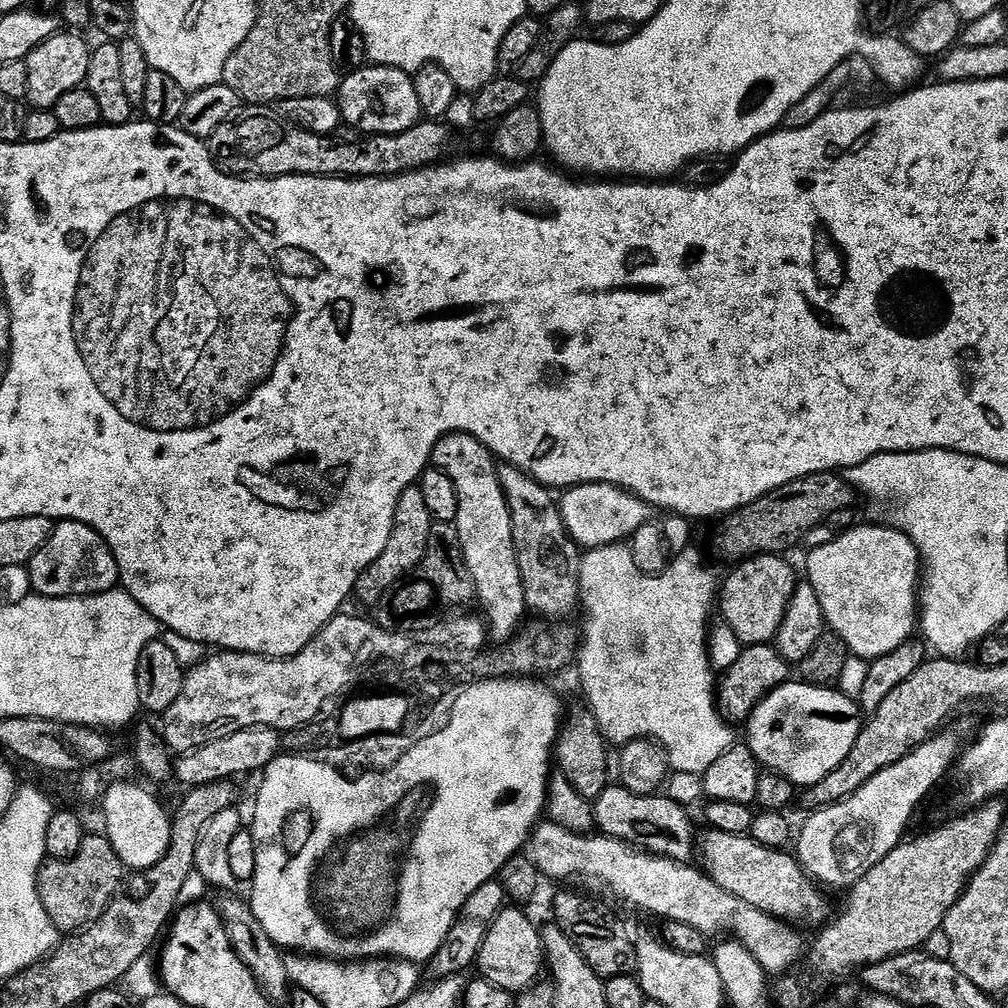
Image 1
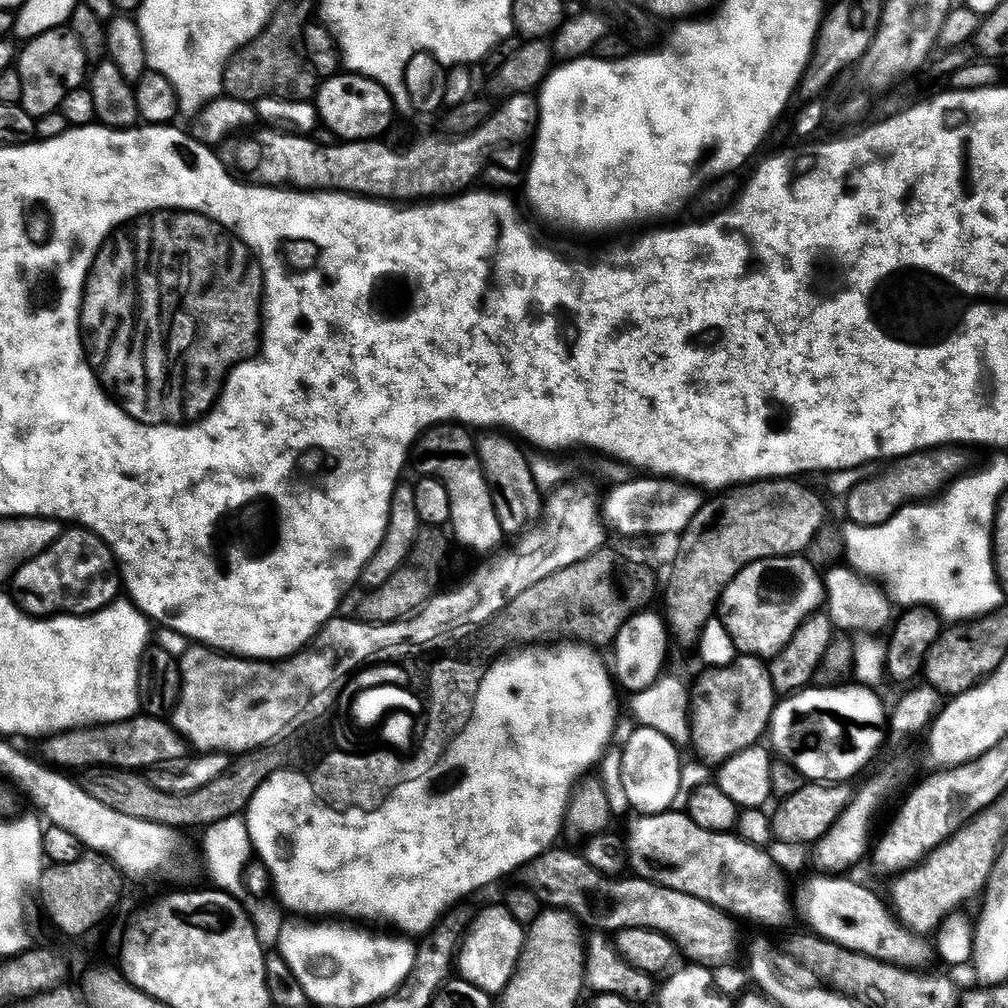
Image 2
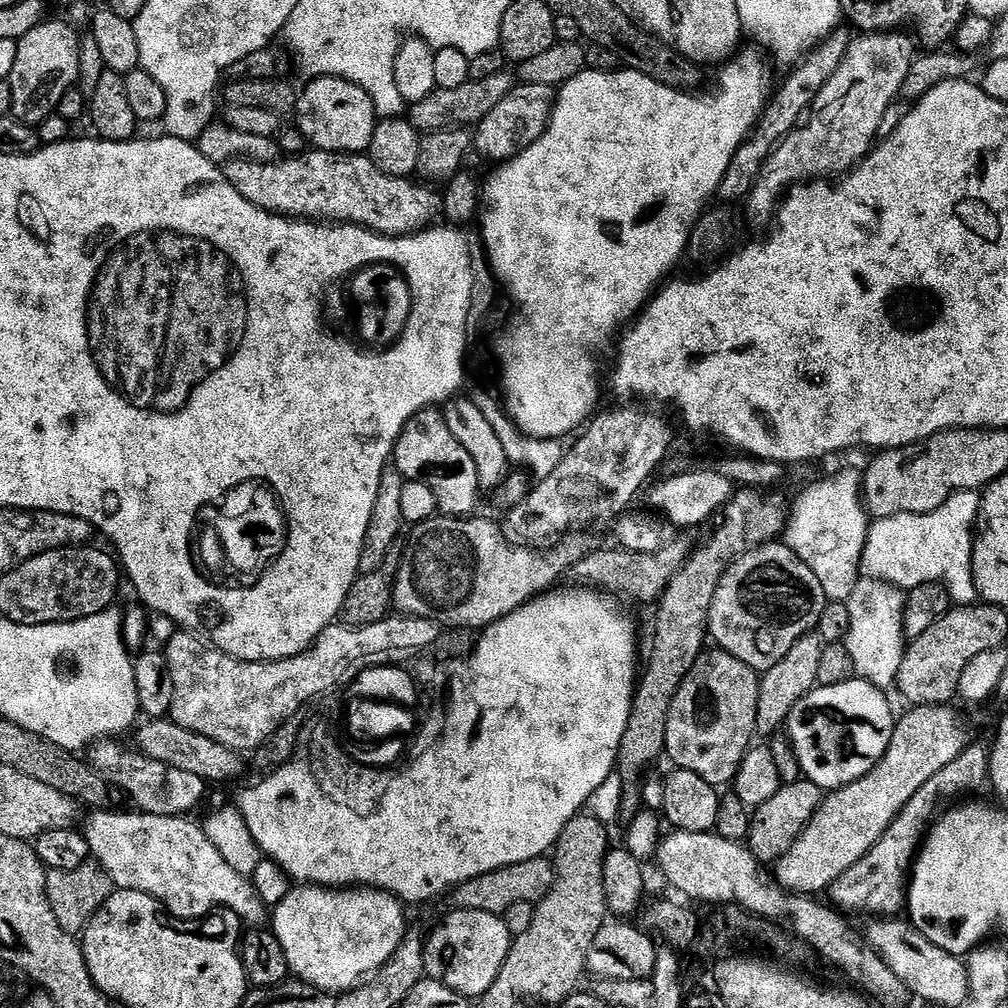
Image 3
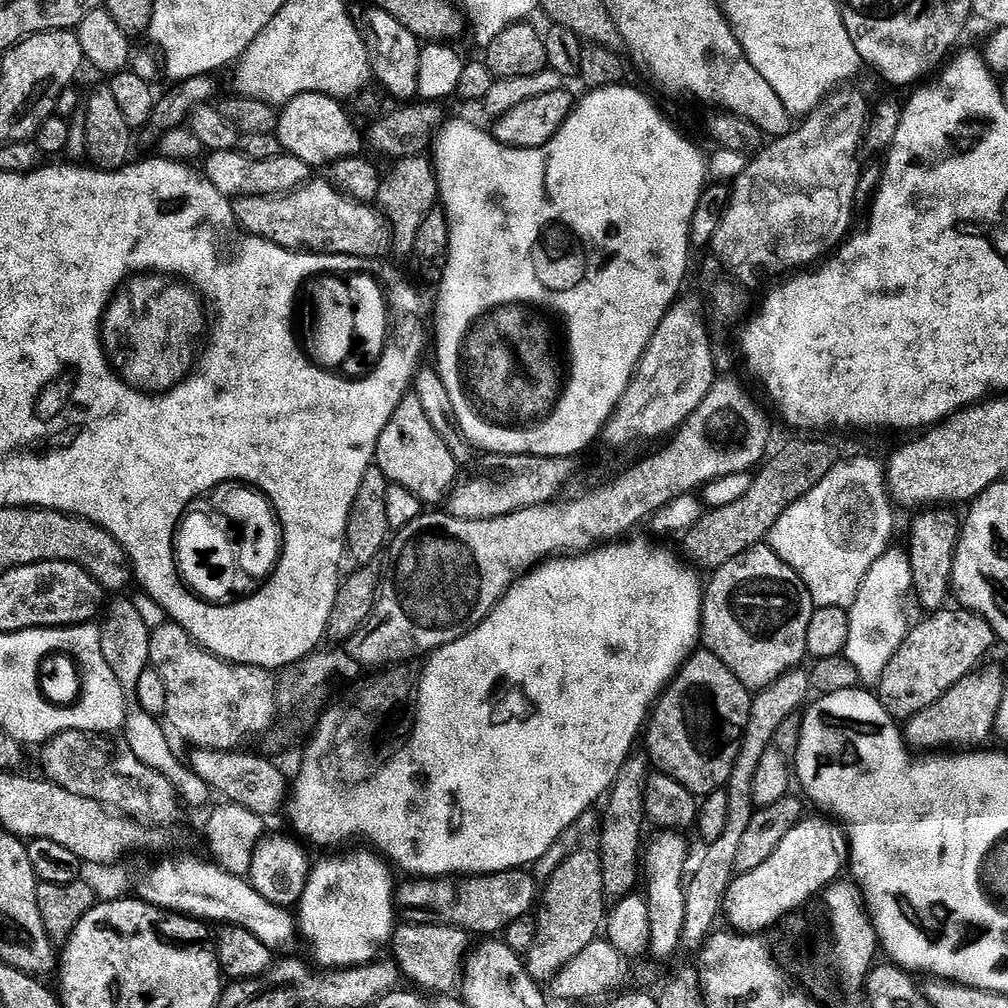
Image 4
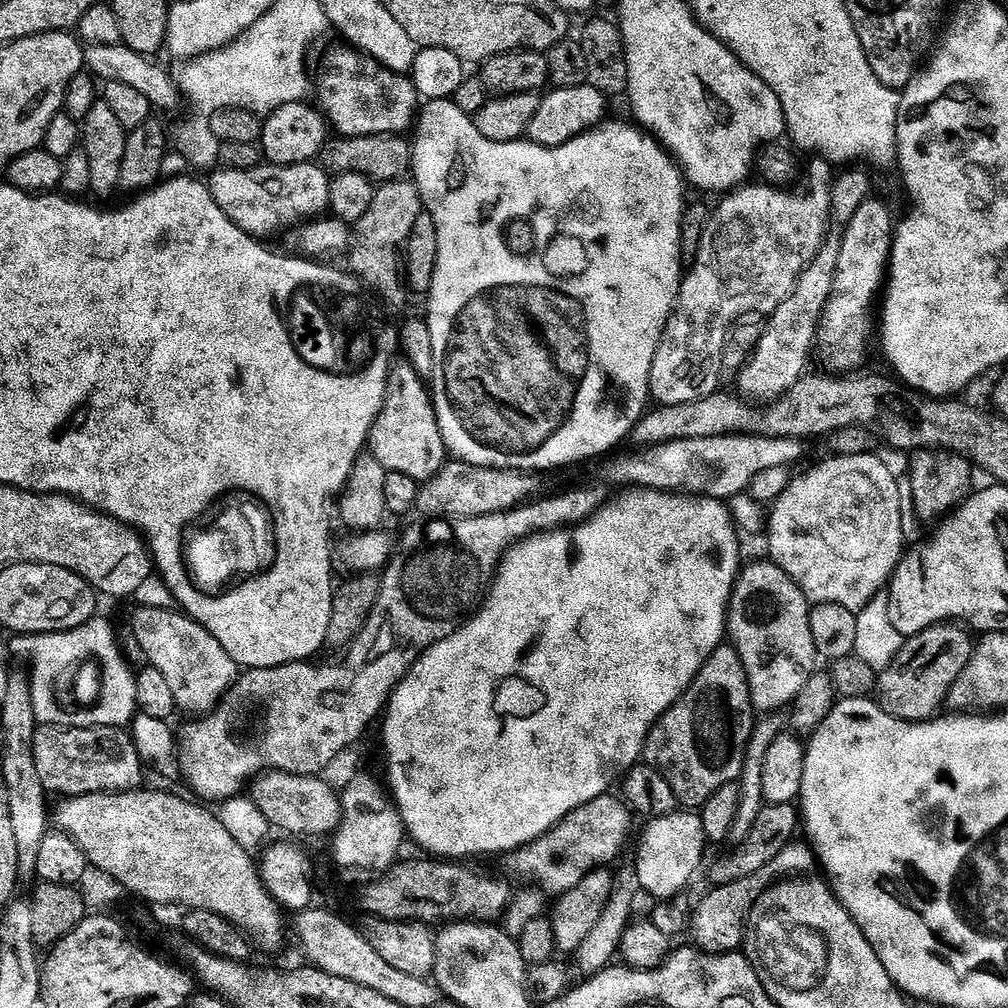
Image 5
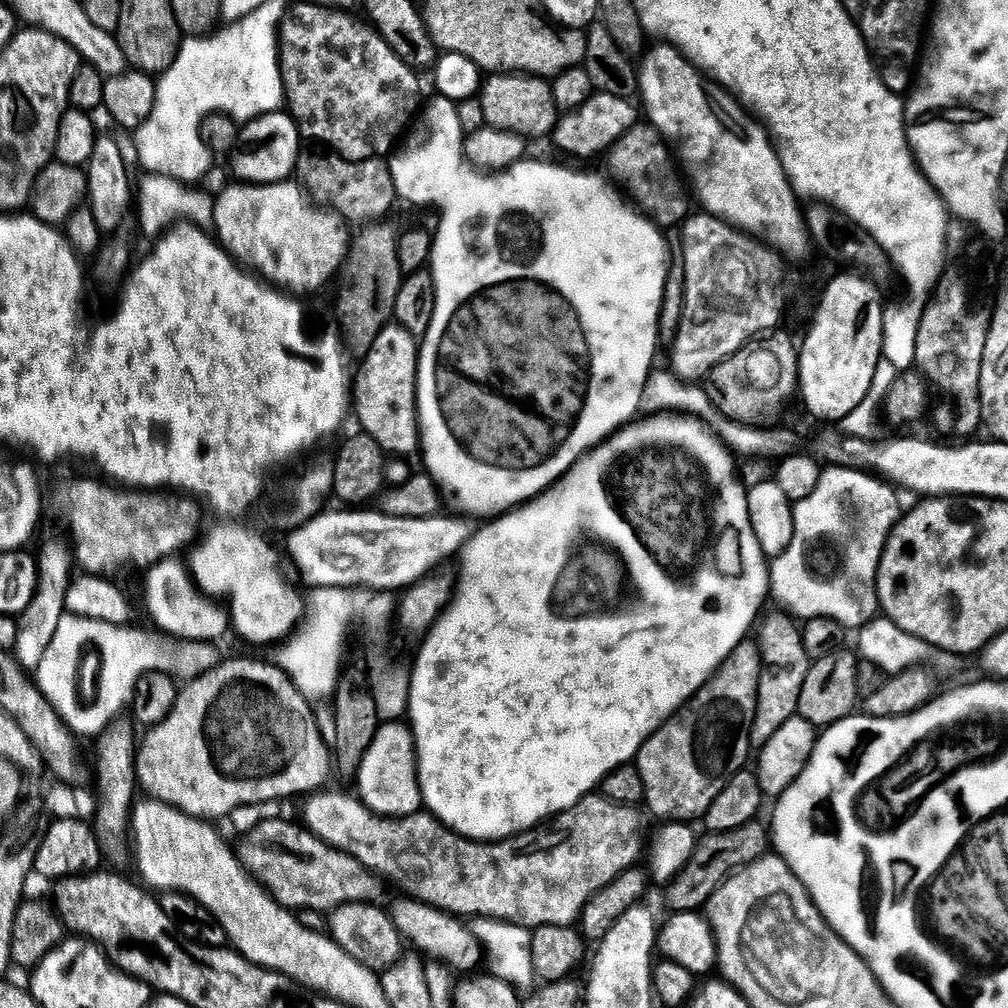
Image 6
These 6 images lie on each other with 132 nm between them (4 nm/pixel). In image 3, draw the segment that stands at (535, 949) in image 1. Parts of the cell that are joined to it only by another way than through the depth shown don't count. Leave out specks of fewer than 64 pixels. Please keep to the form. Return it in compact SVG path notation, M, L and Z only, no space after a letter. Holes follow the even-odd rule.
M452 910L425 939L425 977L447 985L460 996L484 996L500 972L503 972L513 939L503 916L494 916L480 910Z

